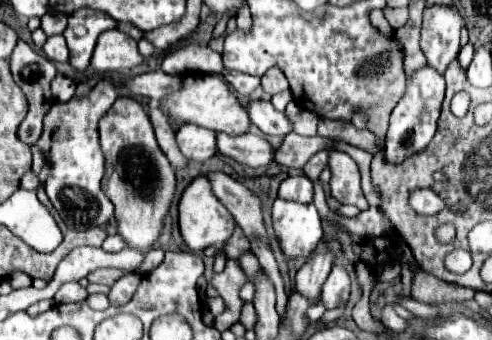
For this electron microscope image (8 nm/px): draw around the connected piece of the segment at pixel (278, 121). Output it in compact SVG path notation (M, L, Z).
M252 99L244 105L244 109L250 115L250 121L266 135L288 135L292 131L286 115L276 111L270 101Z

